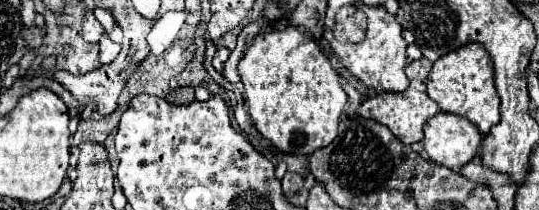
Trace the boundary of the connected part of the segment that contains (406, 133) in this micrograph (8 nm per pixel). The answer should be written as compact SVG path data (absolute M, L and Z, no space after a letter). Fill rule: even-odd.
M420 58L420 60L410 62L406 66L406 76L410 80L408 90L404 90L404 92L378 92L378 94L374 94L372 98L362 102L360 116L372 118L372 120L388 126L392 130L392 134L396 134L404 144L420 142L422 136L424 136L426 120L440 112L440 106L434 100L430 100L430 96L426 94L426 78L428 78L430 70L432 70L432 62L428 58Z

